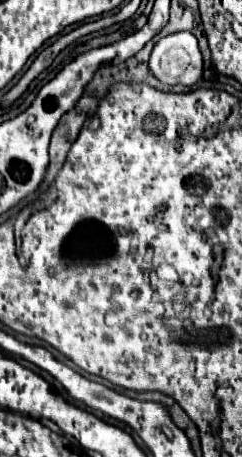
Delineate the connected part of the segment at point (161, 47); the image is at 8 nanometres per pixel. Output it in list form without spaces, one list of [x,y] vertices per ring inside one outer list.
[[[179,31],[159,39],[151,51],[149,69],[167,85],[197,83],[203,73],[203,57],[197,37],[189,31]]]

